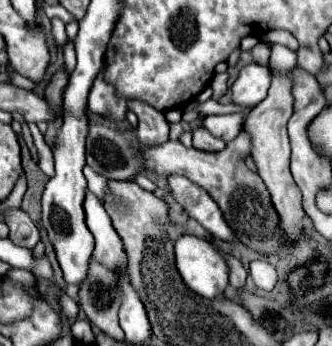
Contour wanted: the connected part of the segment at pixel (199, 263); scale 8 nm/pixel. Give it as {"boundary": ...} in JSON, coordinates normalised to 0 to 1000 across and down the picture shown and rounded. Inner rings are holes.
{"boundary":[[[590,679],[530,697],[530,772],[554,818],[596,853],[645,864],[687,829],[687,760],[663,720]]]}

